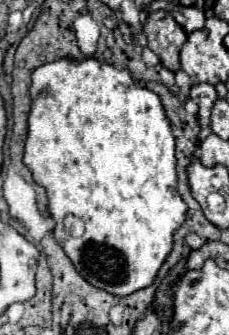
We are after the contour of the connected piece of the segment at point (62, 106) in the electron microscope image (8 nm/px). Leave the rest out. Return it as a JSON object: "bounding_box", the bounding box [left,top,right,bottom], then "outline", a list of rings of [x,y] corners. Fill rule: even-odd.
{"bounding_box":[23,59,187,297],"outline":[[[59,59],[59,61],[53,61],[53,63],[47,63],[47,65],[41,65],[33,71],[33,85],[31,85],[31,111],[29,111],[29,119],[27,119],[27,139],[25,139],[25,159],[23,163],[27,165],[27,169],[31,171],[33,179],[37,185],[45,187],[47,191],[47,209],[49,209],[49,215],[51,219],[55,221],[55,229],[53,229],[53,237],[57,239],[57,243],[67,251],[77,251],[77,253],[67,253],[67,257],[71,259],[71,263],[75,265],[77,273],[89,281],[93,287],[97,289],[103,289],[111,295],[117,295],[117,297],[125,297],[125,295],[131,295],[143,287],[149,287],[159,271],[159,267],[163,265],[163,261],[167,259],[167,255],[171,253],[171,247],[173,247],[173,231],[179,229],[185,221],[185,213],[187,213],[187,205],[185,201],[179,197],[177,193],[177,173],[175,173],[175,137],[171,133],[171,123],[161,107],[161,101],[159,97],[145,89],[145,87],[139,87],[127,69],[117,69],[115,65],[109,65],[109,63],[103,63],[103,61],[97,61],[97,59]],[[65,215],[75,215],[75,217],[81,217],[85,221],[85,233],[81,239],[73,239],[65,233],[63,229],[63,219]],[[85,245],[101,245],[103,251],[81,251]]]}

